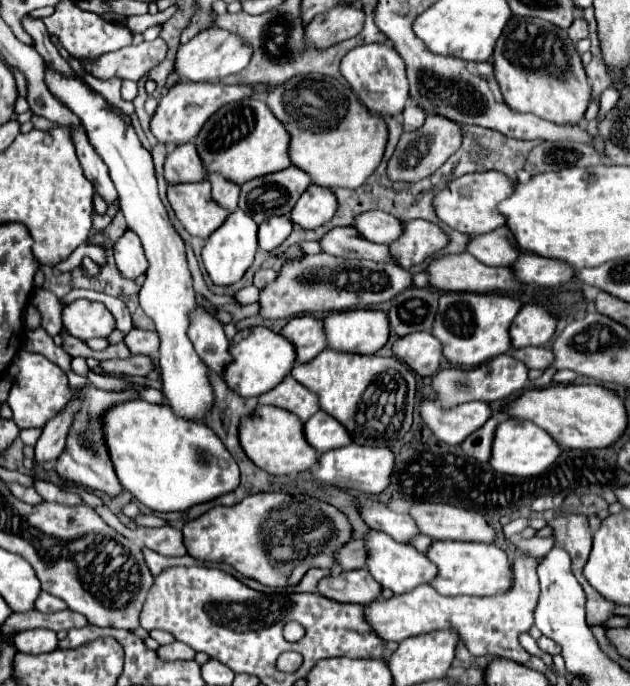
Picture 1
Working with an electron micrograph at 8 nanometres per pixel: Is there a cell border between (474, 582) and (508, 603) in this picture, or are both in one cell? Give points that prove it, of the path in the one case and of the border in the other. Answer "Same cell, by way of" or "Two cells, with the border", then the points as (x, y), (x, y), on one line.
Two cells, with the border (436, 590), (439, 594), (445, 596), (469, 595), (489, 597), (502, 595), (502, 593), (507, 593), (513, 585), (514, 571), (512, 566)

